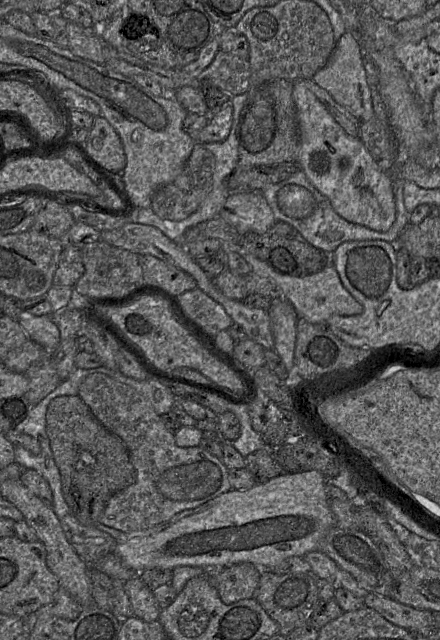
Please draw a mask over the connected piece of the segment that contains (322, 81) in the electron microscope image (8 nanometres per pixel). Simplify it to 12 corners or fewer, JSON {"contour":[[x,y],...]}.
{"contour":[[349,31],[312,77],[359,121],[375,117],[368,64]]}

